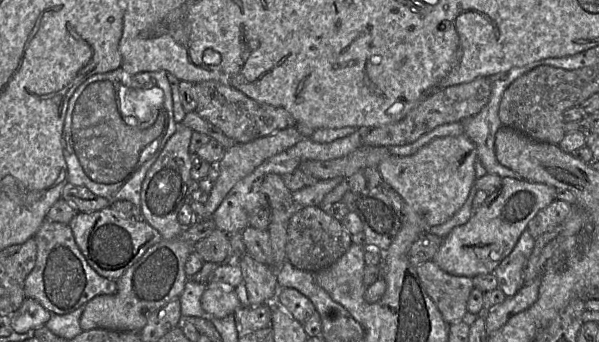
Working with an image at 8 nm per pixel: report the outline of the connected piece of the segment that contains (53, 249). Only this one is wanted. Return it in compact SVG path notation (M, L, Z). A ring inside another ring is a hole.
M45 219L34 236L37 245L35 266L25 280L24 293L51 313L65 315L85 305L95 296L114 294L117 282L99 275L78 247L69 224Z

